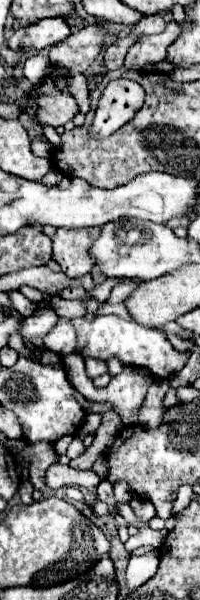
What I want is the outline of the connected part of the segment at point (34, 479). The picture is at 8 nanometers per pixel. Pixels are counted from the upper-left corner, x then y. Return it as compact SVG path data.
M36 442L36 444L26 444L22 450L18 450L16 454L20 460L28 462L28 470L30 470L30 482L36 490L44 490L46 488L46 468L52 466L54 462L58 462L58 454L52 448L50 442Z

